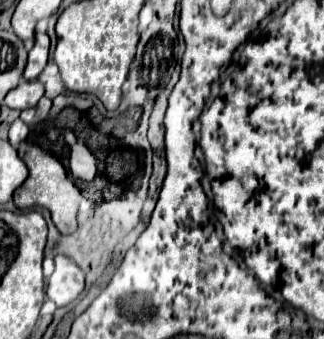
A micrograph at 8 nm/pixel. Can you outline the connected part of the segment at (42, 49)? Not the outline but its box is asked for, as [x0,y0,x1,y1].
[24,32,50,80]

